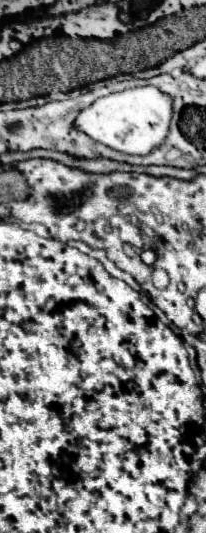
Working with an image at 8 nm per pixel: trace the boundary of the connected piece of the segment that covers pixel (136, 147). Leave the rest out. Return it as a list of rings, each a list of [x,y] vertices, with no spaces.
[[[145,86],[95,100],[79,114],[75,126],[89,134],[95,142],[101,142],[113,150],[121,150],[127,154],[149,154],[165,140],[171,114],[171,98],[153,86]]]

